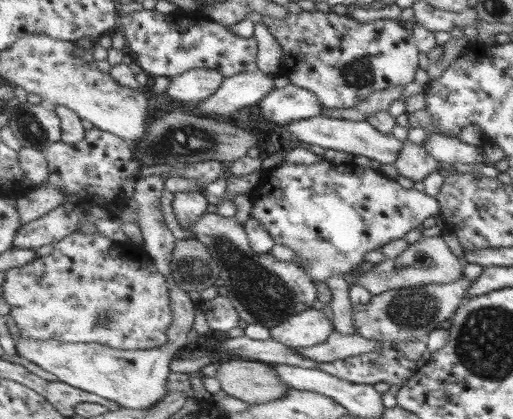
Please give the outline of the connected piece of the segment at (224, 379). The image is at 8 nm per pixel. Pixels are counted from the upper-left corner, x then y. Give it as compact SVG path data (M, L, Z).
M230 359L219 364L217 378L229 395L247 402L271 403L290 392L290 385L271 364L258 360Z

